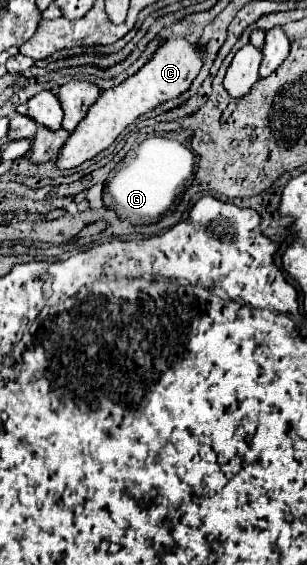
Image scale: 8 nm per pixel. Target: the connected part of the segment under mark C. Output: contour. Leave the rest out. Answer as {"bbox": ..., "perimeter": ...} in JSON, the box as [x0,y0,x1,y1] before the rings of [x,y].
{"bbox":[55,38,205,170],"perimeter":[[[185,38],[167,40],[163,46],[159,46],[159,50],[151,58],[151,62],[147,62],[137,74],[133,74],[123,84],[101,92],[97,102],[89,108],[87,116],[69,134],[67,142],[59,150],[55,166],[61,170],[77,168],[85,160],[91,160],[101,150],[109,148],[113,144],[113,140],[119,136],[119,132],[123,128],[127,128],[133,120],[137,120],[141,114],[147,114],[153,108],[157,108],[159,104],[181,96],[185,90],[189,90],[191,82],[199,74],[199,70],[203,66],[203,56],[205,56],[205,52],[197,44],[189,44]]]}

